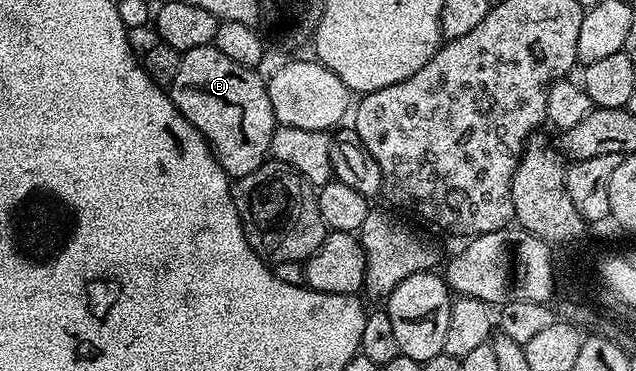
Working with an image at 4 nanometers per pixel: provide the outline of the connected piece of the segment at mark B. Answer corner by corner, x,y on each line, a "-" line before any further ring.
213,44
181,53
179,74
171,86
175,106
204,136
230,178
251,174
266,163
275,121
266,81
260,71
231,62

